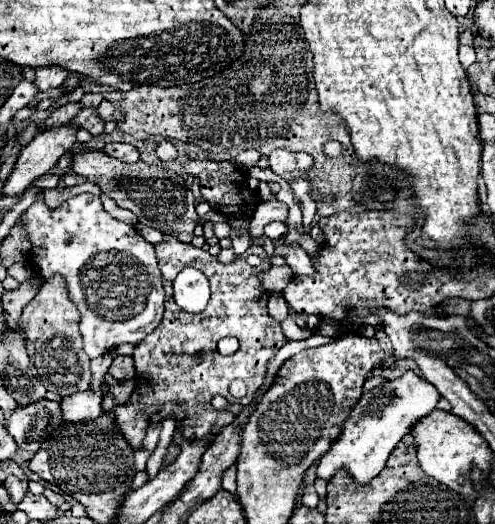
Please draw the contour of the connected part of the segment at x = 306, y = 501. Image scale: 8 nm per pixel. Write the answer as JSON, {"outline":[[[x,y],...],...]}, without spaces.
{"outline":[[[310,484],[310,486],[306,486],[306,488],[302,490],[302,504],[308,506],[308,508],[316,508],[316,504],[318,504],[318,494],[316,494],[316,490],[314,490],[314,484]]]}

